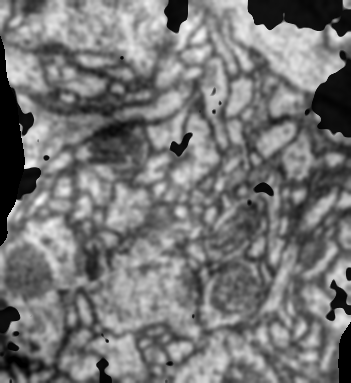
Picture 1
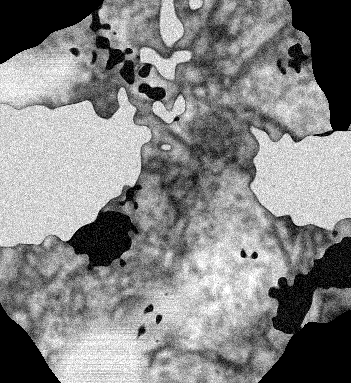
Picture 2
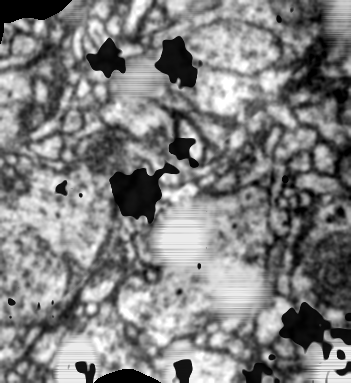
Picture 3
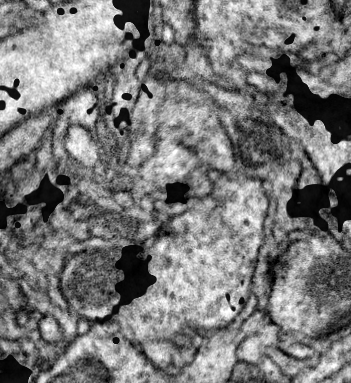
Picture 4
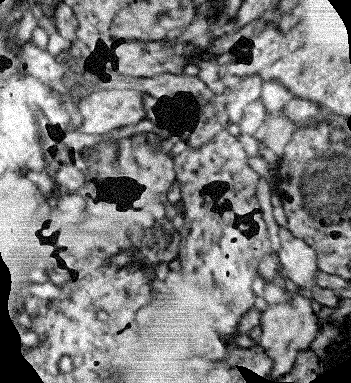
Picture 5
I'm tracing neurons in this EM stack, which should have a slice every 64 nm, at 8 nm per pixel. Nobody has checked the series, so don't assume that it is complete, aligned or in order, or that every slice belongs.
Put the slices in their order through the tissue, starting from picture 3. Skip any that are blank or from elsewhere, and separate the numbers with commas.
3, 5, 2, 4, 1

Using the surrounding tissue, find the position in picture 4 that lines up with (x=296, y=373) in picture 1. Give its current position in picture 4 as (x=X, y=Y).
(x=35, y=363)

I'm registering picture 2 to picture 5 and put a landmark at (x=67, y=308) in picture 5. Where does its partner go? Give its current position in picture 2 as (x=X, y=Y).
(x=55, y=303)

